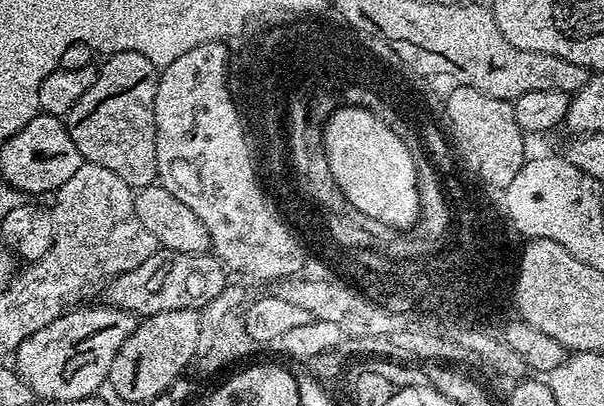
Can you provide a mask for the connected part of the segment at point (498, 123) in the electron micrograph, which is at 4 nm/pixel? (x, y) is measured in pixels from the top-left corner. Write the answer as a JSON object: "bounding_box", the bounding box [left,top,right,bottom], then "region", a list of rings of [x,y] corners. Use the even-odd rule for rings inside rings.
{"bounding_box":[447,84,525,191],"region":[[[456,84],[449,92],[447,106],[456,132],[452,140],[462,150],[460,159],[467,160],[470,169],[475,170],[475,181],[482,178],[483,187],[502,191],[503,182],[510,183],[525,165],[525,134],[517,123],[512,102],[493,99],[493,95],[485,95],[468,85]]]}

